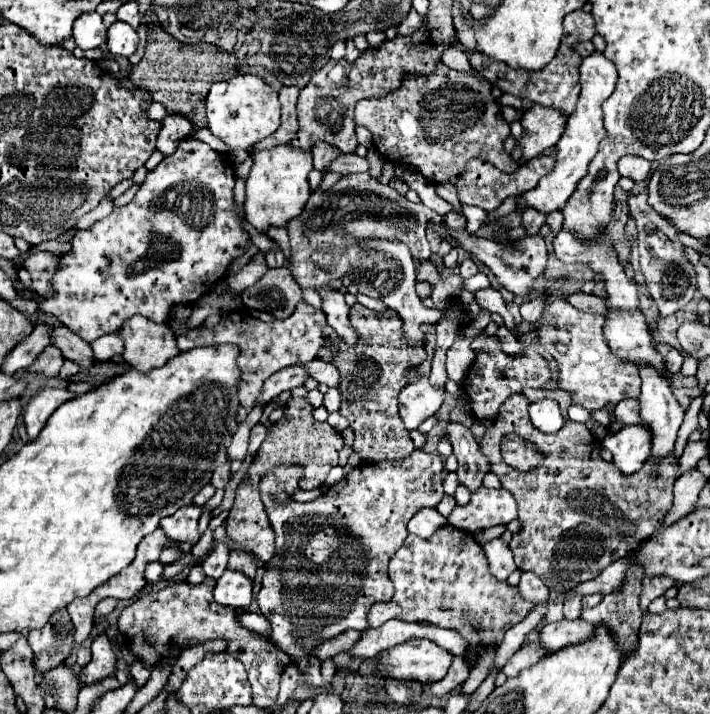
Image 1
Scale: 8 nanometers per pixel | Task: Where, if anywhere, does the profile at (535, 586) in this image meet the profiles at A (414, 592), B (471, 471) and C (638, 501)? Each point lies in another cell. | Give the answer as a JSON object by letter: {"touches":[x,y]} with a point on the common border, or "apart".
{"A":{"touches":[524,597]},"B":"apart","C":{"touches":[541,581]}}

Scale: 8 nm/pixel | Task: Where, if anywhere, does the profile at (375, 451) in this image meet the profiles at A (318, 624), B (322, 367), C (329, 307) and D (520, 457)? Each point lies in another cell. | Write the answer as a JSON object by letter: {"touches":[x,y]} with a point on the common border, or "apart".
{"A":{"touches":[389,460]},"B":{"touches":[338,371]},"C":{"touches":[341,336]},"D":"apart"}

